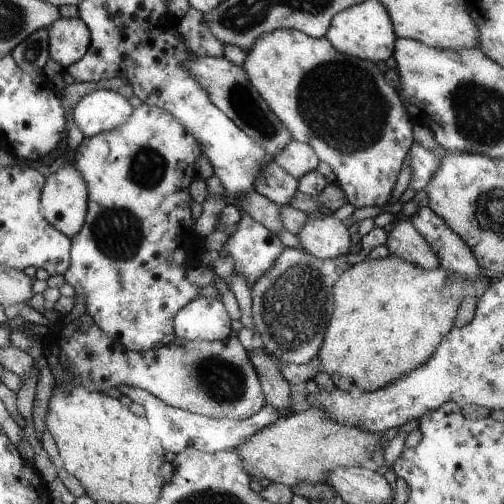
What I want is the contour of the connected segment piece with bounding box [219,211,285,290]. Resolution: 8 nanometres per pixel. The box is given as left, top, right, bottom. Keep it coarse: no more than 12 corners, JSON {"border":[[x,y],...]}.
{"border":[[243,211],[219,254],[252,290],[284,244]]}

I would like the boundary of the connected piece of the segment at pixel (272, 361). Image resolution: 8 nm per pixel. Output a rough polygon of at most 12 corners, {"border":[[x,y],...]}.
{"border":[[262,349],[247,353],[266,404],[293,412],[291,384],[278,360]]}

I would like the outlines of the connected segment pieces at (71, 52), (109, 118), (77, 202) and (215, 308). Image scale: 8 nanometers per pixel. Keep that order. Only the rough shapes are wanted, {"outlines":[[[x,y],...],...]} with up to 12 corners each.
{"outlines":[[[60,17],[49,27],[49,55],[66,68],[86,54],[84,21]],[[96,90],[77,103],[85,137],[124,124],[134,109],[118,92]],[[72,163],[45,179],[44,218],[72,239],[85,223],[87,182]],[[198,297],[173,318],[175,338],[230,336],[221,298]]]}

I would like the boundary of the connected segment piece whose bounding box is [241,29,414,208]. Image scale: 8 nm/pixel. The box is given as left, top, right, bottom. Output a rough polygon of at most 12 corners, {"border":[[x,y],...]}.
{"border":[[296,29],[241,67],[331,166],[384,206],[414,122],[372,62]]}

